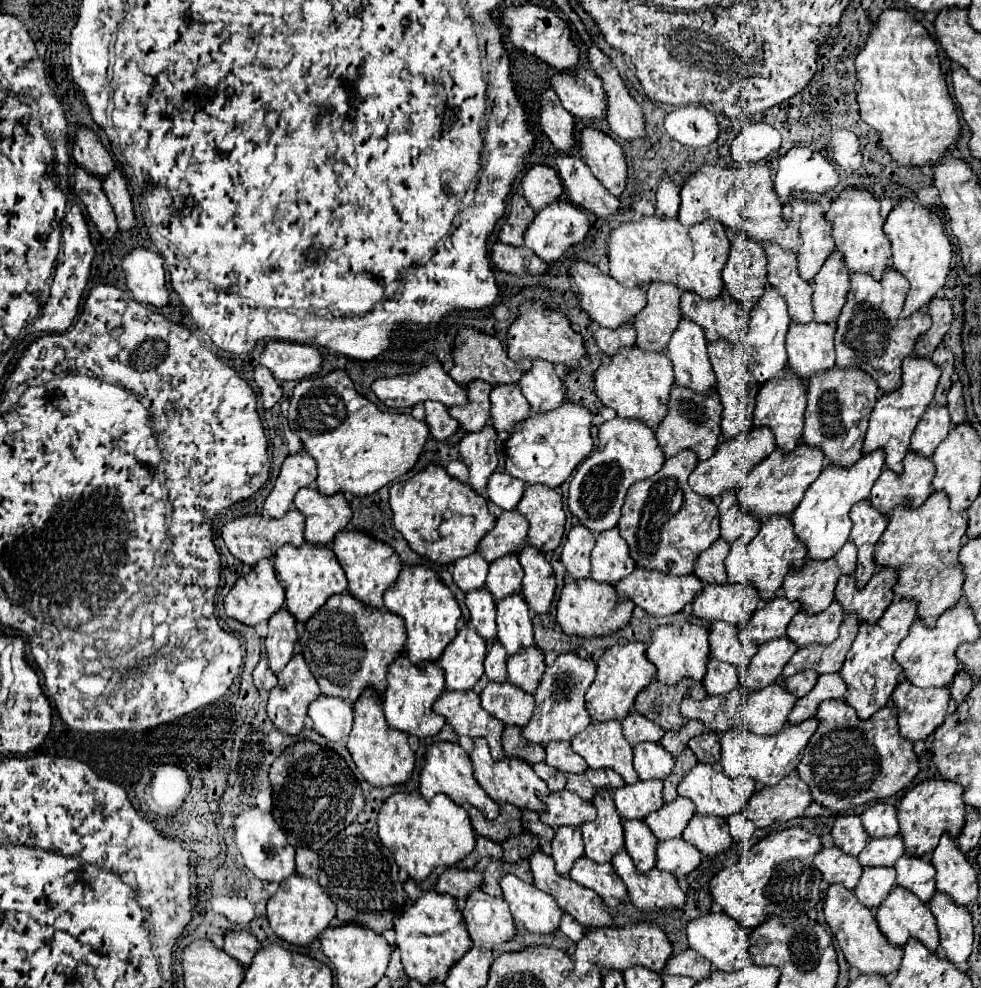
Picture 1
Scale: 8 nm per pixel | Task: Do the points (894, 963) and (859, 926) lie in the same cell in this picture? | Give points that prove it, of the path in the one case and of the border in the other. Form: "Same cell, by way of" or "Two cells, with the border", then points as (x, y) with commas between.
Same cell, by way of (894, 962)

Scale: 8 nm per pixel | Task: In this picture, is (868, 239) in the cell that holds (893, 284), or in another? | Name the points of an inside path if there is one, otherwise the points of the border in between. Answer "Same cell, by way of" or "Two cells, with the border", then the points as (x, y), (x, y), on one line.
Two cells, with the border (849, 275), (862, 273), (863, 275), (870, 275), (871, 279), (880, 281), (882, 279), (882, 276), (885, 275), (887, 265), (891, 265)

